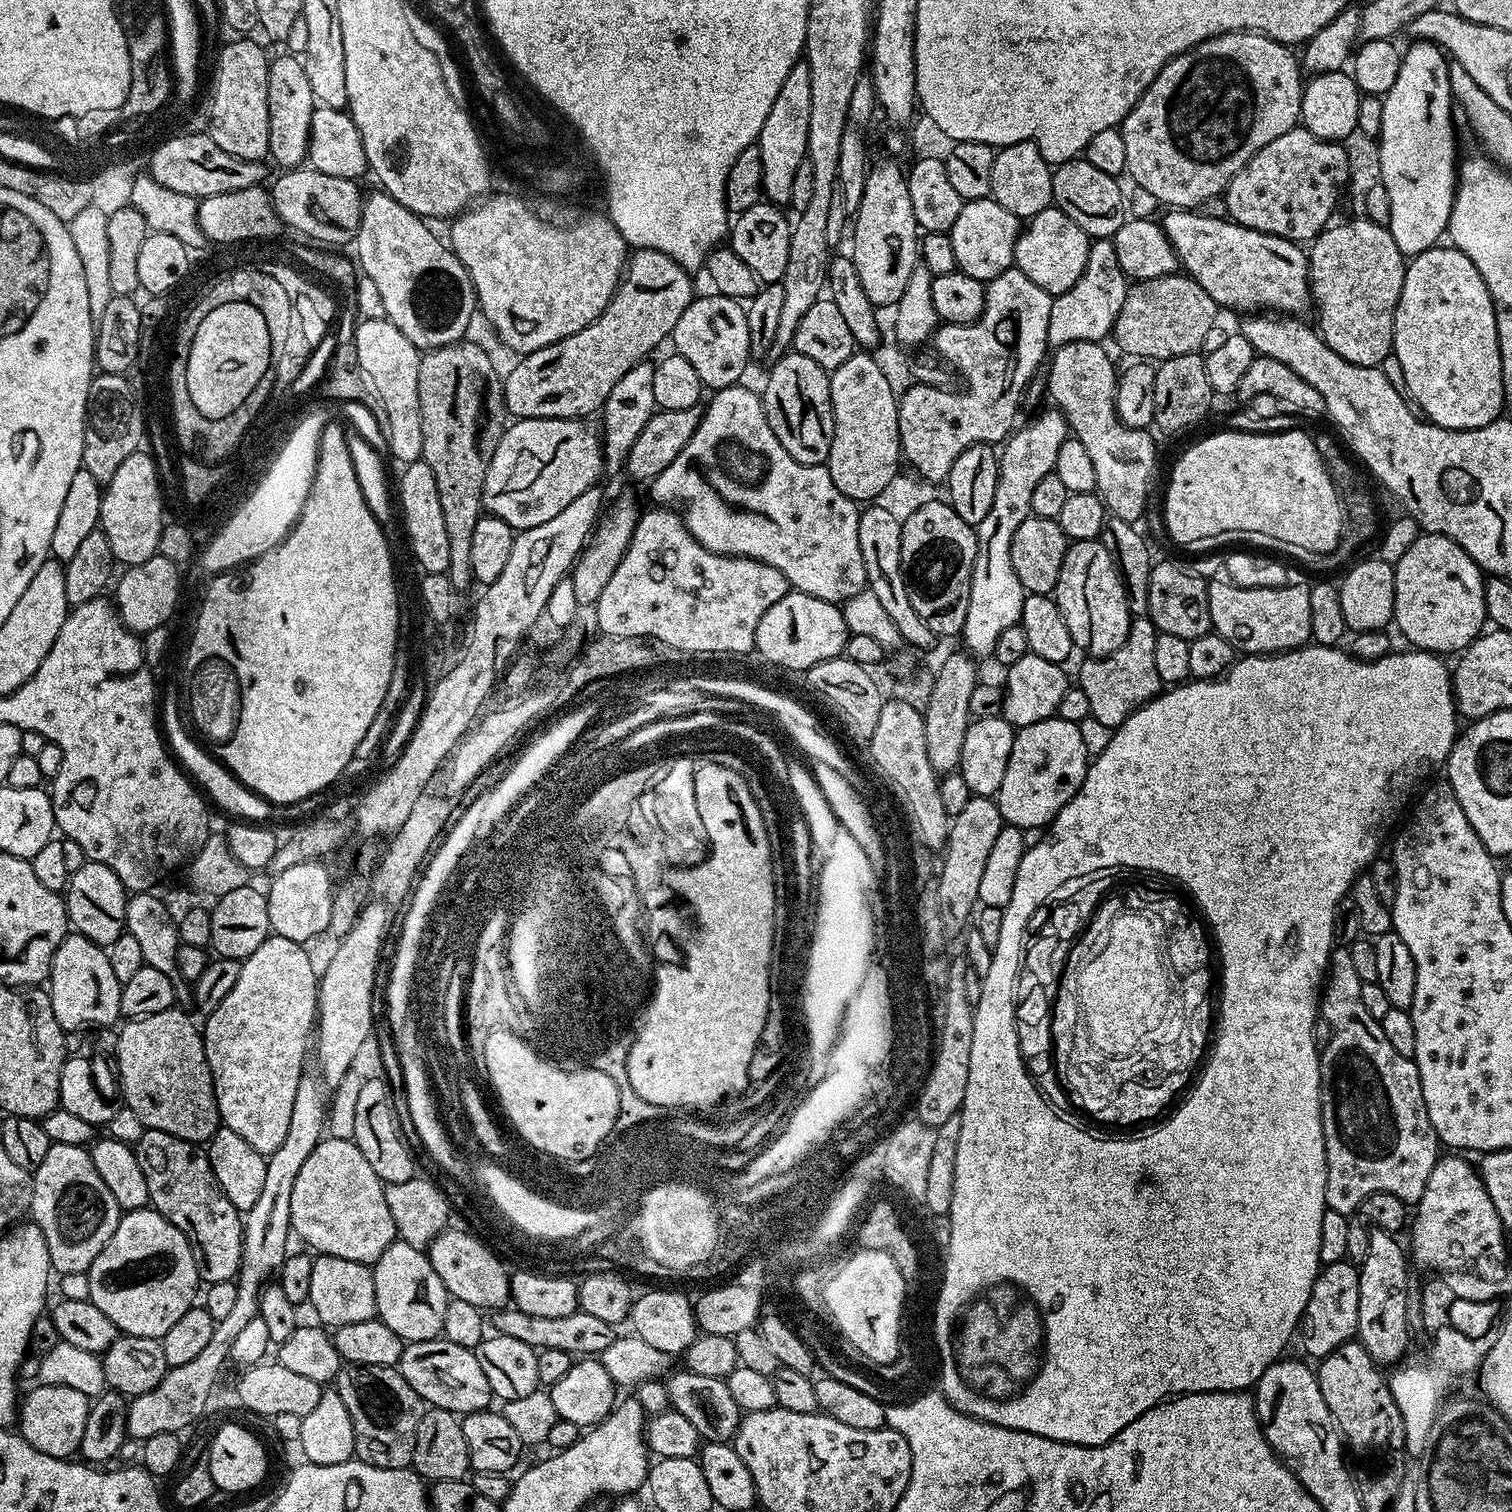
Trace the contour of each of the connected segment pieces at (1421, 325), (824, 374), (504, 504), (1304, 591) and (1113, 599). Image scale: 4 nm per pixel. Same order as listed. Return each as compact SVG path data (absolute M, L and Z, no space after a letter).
M1437 246L1407 261L1402 294L1392 323L1392 352L1402 362L1411 403L1431 423L1443 428L1477 428L1501 415L1504 383L1496 311L1490 290L1482 274L1478 274L1478 266L1457 248Z
M794 350L783 353L777 360L780 361L769 370L762 391L766 422L770 422L770 430L774 430L790 458L799 464L824 464L834 438L829 373L818 362L806 358L806 354Z
M584 418L575 420L516 420L504 429L502 438L494 450L494 458L490 458L490 470L486 470L484 483L484 512L490 516L502 518L514 530L523 530L542 526L542 522L550 522L559 512L566 510L578 494L597 487L596 479L600 471L605 471L602 436L588 425Z
M1227 579L1208 585L1212 631L1230 642L1237 653L1267 656L1302 648L1312 640L1310 630L1310 587L1290 582L1280 592L1240 592L1240 586Z
M1099 539L1077 540L1069 543L1066 558L1062 562L1062 574L1058 574L1054 599L1058 610L1062 610L1062 618L1066 618L1066 630L1070 630L1073 645L1079 651L1081 648L1082 651L1088 652L1084 654L1089 657L1099 658L1114 654L1114 650L1118 650L1118 646L1126 642L1126 634L1132 628L1134 617L1128 610L1120 572L1110 558L1110 550L1106 550L1106 546Z

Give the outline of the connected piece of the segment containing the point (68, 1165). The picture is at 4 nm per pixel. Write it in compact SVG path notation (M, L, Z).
M52 1143L42 1166L34 1170L30 1209L31 1219L46 1238L52 1268L60 1274L87 1272L102 1246L110 1242L121 1215L114 1194L94 1170L91 1151L84 1146Z

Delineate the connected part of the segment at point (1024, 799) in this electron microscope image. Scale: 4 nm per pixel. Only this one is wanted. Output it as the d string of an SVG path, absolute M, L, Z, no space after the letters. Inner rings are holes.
M1059 718L1034 722L1030 726L1019 729L1010 750L1010 762L1006 762L1006 775L1002 778L1002 786L994 797L998 810L1002 814L1005 825L1013 828L1030 826L1045 827L1052 819L1078 794L1082 782L1088 773L1090 757L1086 745L1082 742L1079 724L1066 722Z

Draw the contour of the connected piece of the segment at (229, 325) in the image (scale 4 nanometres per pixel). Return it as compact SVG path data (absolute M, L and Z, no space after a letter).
M246 302L220 304L210 310L198 327L186 366L186 387L194 406L211 420L226 416L250 395L258 380L270 370L270 348L266 321L260 311Z

